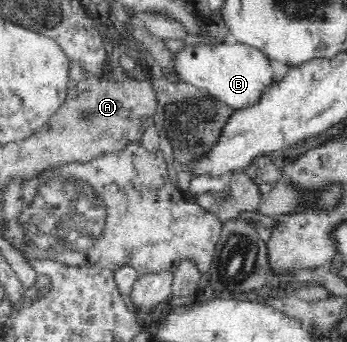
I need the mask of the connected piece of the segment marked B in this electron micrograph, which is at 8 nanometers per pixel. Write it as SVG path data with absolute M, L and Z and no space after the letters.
M228 40L223 44L212 44L185 48L173 54L173 78L185 81L207 90L213 97L221 100L234 110L250 108L262 100L266 89L275 83L275 67L263 51Z

